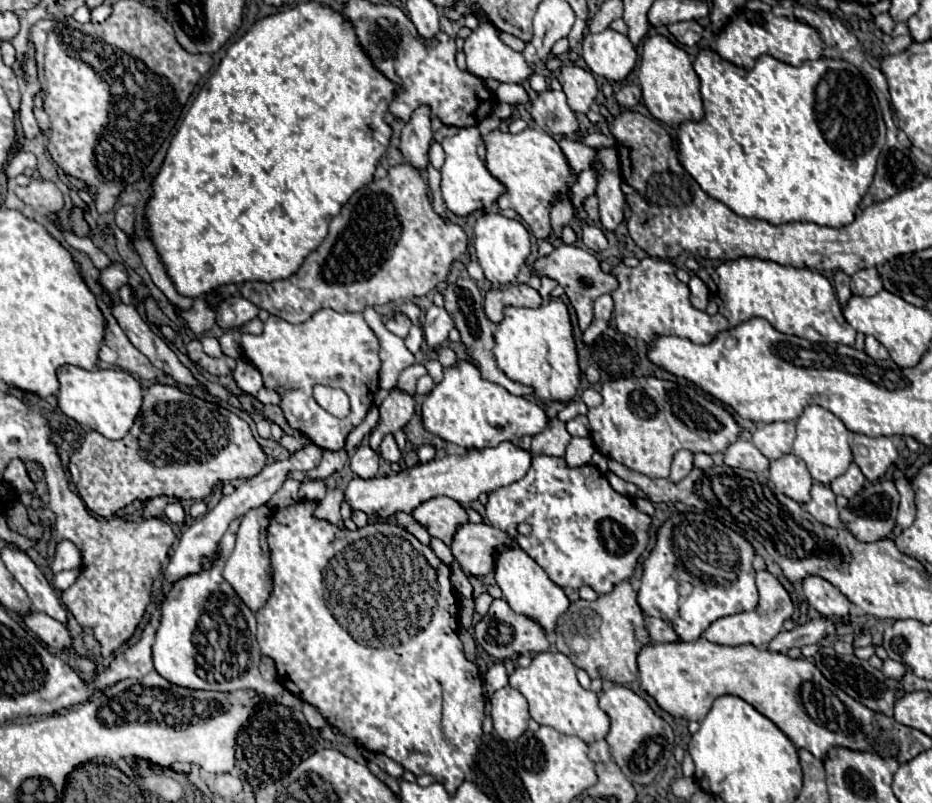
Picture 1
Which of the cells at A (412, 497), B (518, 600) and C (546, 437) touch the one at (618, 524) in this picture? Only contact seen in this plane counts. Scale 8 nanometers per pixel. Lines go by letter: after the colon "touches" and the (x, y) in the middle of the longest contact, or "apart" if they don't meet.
A: touches (515, 480)
B: touches (541, 567)
C: touches (548, 456)

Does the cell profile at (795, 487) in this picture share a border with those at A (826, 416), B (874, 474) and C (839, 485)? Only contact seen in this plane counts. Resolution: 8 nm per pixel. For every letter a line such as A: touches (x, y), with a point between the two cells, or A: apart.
A: touches (804, 464)
B: apart
C: apart

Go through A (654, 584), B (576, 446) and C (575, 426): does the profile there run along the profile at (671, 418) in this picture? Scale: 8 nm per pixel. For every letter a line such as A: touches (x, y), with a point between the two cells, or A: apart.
A: apart
B: touches (593, 443)
C: touches (589, 425)

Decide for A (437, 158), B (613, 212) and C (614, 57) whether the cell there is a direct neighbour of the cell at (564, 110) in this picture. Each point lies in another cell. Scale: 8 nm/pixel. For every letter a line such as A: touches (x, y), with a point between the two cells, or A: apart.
A: apart
B: apart
C: apart

